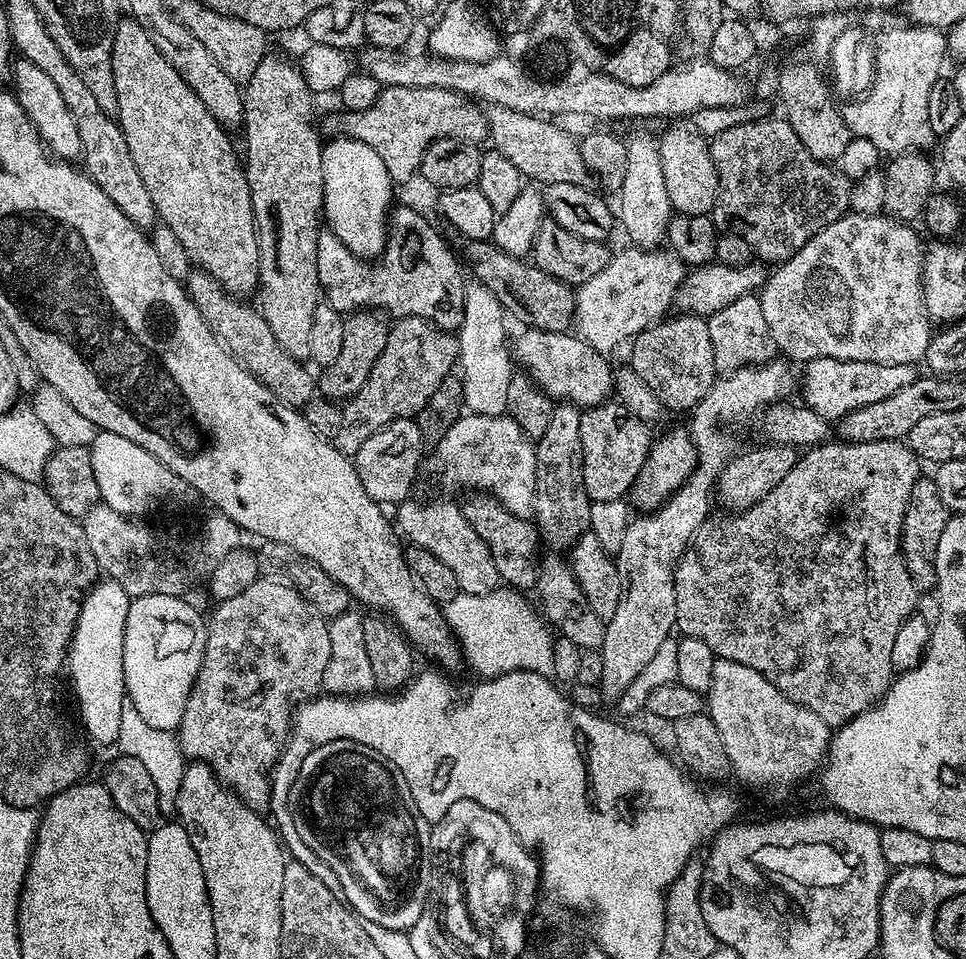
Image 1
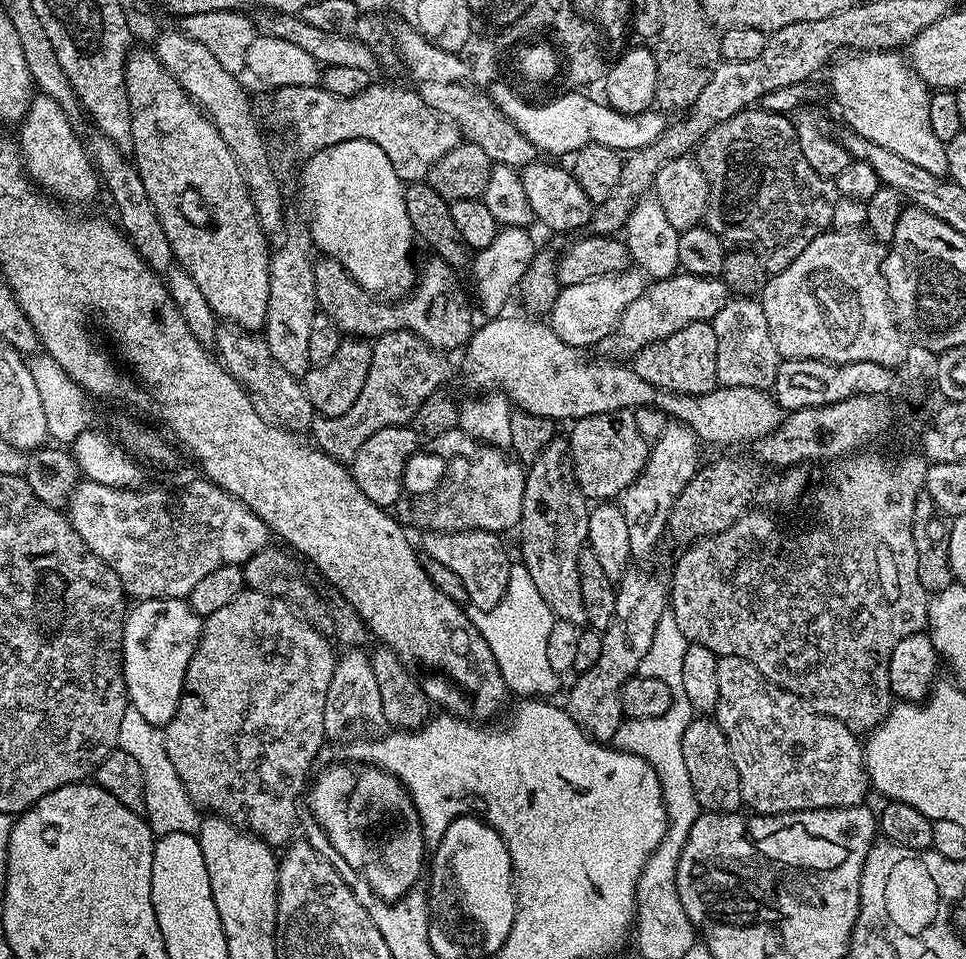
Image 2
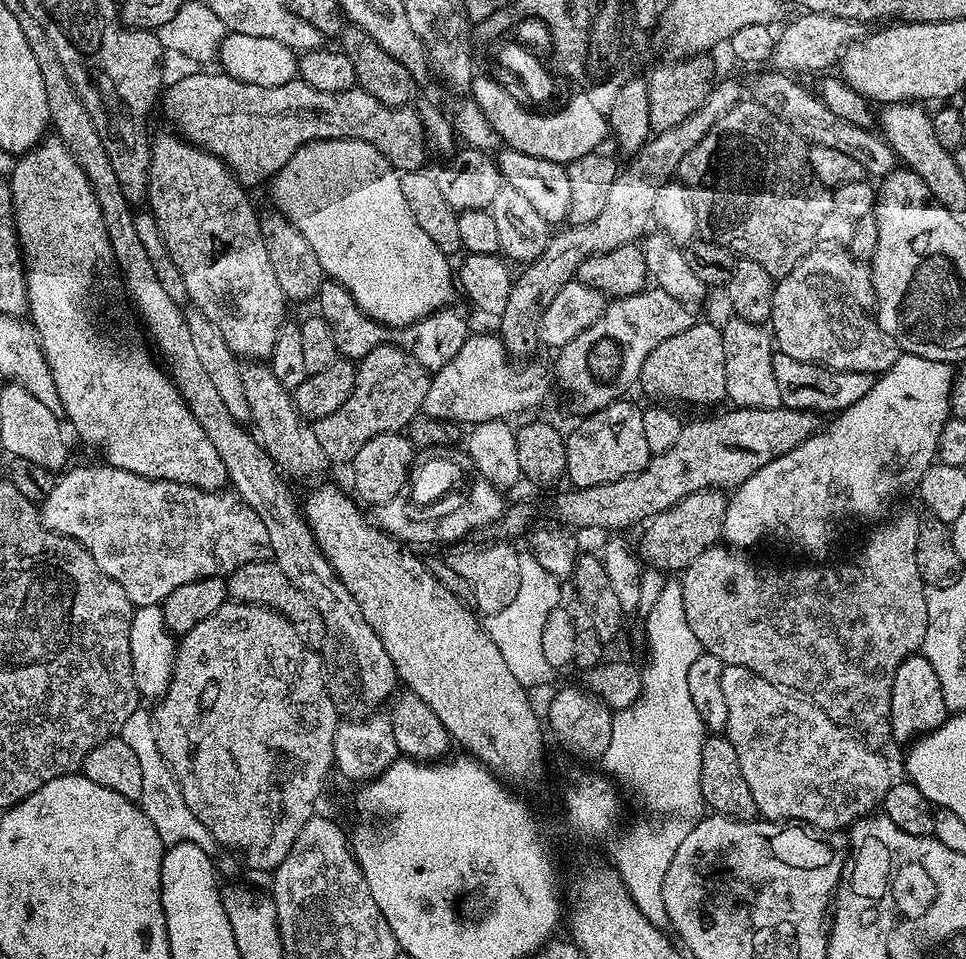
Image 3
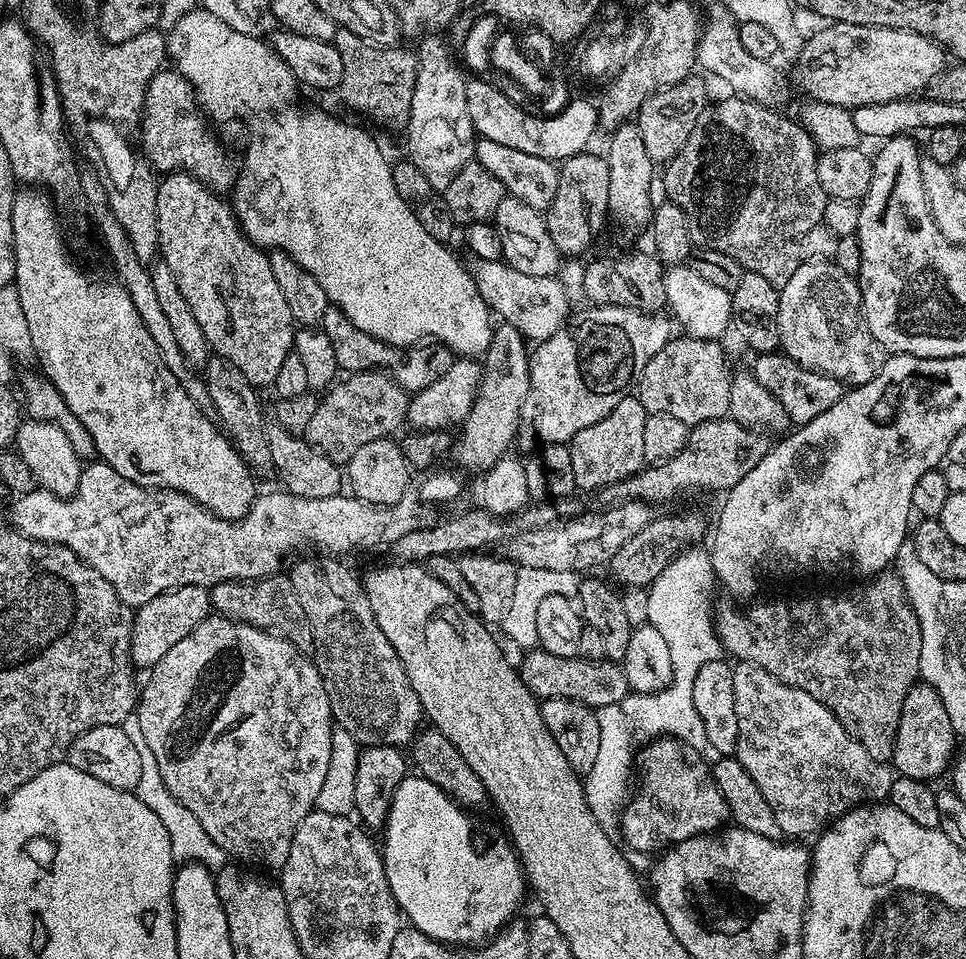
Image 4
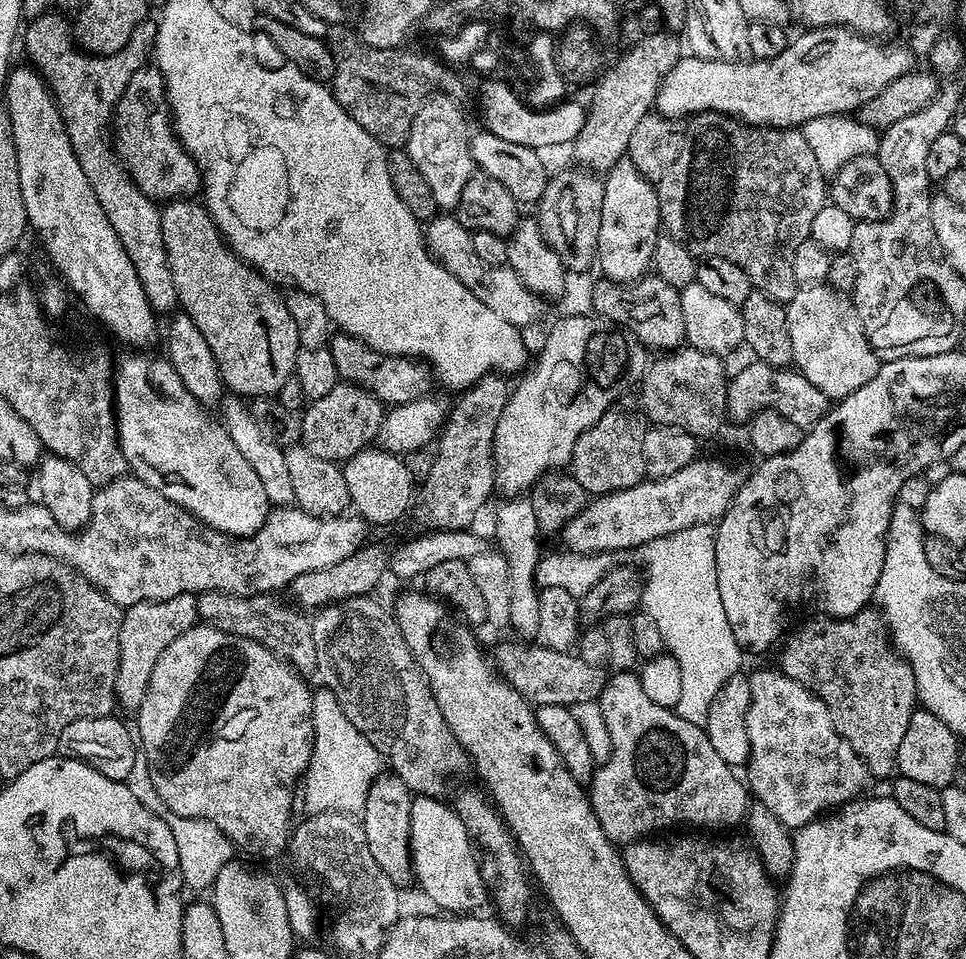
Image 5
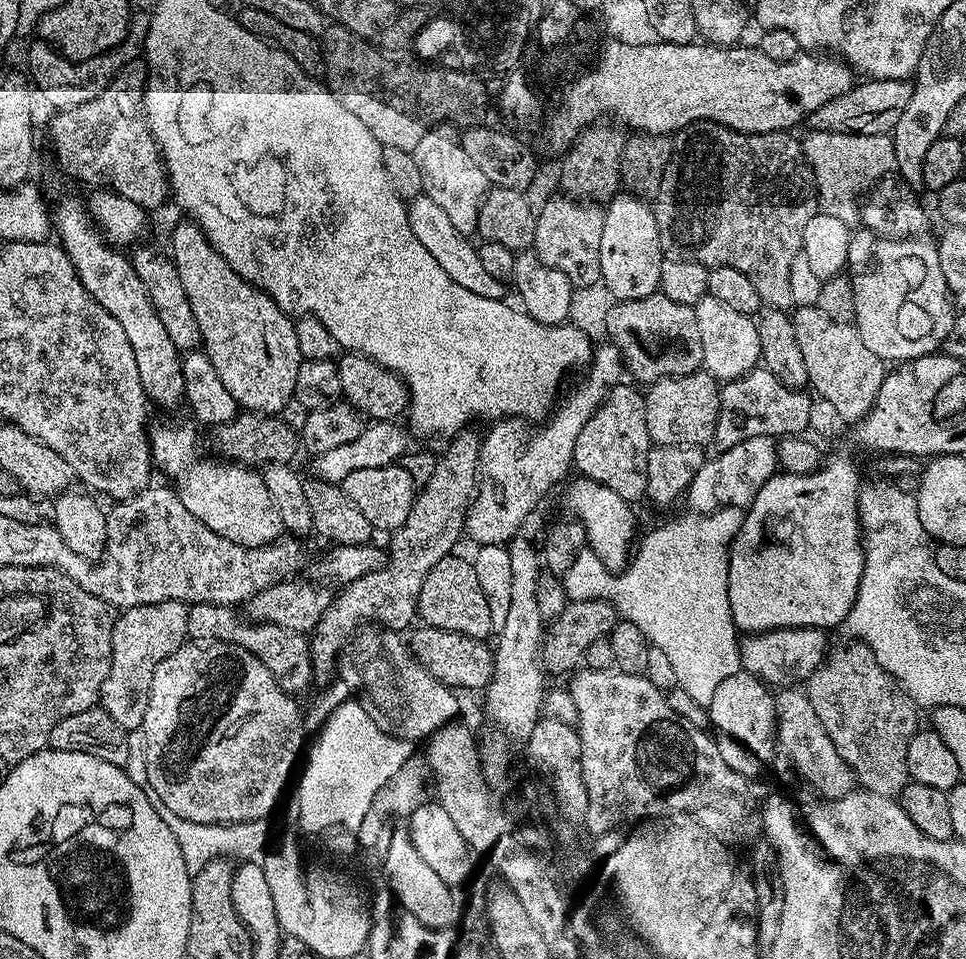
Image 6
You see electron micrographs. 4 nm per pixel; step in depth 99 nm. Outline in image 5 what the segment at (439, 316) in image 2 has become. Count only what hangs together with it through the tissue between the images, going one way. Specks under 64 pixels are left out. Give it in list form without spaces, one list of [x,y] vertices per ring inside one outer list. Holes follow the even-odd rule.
[[[337,331],[331,337],[330,347],[341,381],[374,394],[374,398],[378,398],[386,406],[414,402],[433,391],[434,373],[423,359],[380,352],[342,331]]]

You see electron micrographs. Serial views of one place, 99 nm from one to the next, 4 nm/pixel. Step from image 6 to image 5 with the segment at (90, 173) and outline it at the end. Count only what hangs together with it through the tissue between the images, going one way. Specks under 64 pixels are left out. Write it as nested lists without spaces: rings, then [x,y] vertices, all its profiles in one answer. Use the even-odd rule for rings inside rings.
[[[149,62],[139,68],[118,102],[114,113],[114,147],[124,171],[151,200],[167,202],[192,198],[201,191],[200,171],[176,137],[164,76],[155,63]]]

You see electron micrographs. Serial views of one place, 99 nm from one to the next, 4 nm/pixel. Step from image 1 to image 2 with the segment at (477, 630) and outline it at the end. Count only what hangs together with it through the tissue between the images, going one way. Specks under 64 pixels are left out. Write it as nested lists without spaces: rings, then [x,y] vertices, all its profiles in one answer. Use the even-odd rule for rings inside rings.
[[[522,562],[513,563],[506,594],[495,607],[471,607],[468,613],[475,628],[490,646],[511,693],[518,693],[522,698],[553,697],[551,695],[561,688],[563,680],[561,673],[551,669],[547,660],[547,639],[556,619]]]

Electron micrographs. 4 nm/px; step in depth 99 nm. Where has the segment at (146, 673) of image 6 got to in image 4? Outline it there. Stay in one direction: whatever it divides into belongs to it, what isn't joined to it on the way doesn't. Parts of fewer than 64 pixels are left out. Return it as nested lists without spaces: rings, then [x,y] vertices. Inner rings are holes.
[[[182,586],[163,592],[158,598],[150,598],[142,607],[135,609],[132,617],[131,658],[137,669],[151,670],[170,650],[174,642],[182,642],[194,626],[201,624],[210,614],[210,592],[202,586]]]

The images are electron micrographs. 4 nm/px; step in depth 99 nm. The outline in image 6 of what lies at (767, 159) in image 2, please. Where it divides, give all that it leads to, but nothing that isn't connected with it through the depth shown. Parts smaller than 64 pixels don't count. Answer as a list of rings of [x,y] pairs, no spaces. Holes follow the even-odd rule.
[[[700,120],[675,133],[672,157],[662,174],[662,186],[654,198],[660,239],[673,253],[705,268],[734,266],[750,278],[758,290],[761,305],[769,308],[793,307],[790,298],[790,262],[802,252],[802,230],[818,211],[816,181],[804,159],[801,141],[787,131],[750,134]]]

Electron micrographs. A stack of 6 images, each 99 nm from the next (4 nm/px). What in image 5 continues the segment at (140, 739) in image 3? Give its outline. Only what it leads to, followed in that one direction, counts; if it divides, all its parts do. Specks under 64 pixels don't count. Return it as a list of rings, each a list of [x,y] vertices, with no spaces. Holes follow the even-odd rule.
[[[143,750],[137,751],[134,758],[134,770],[130,770],[126,781],[129,790],[150,810],[154,815],[160,816],[166,826],[170,826],[170,834],[174,834],[174,846],[178,846],[178,866],[180,867],[180,876],[184,879],[185,889],[204,888],[211,889],[213,882],[218,878],[218,870],[226,866],[226,862],[234,859],[234,845],[218,825],[209,820],[199,820],[198,818],[186,818],[182,814],[174,814],[162,802],[162,797],[158,790],[150,782],[150,770],[146,766],[146,754]]]

